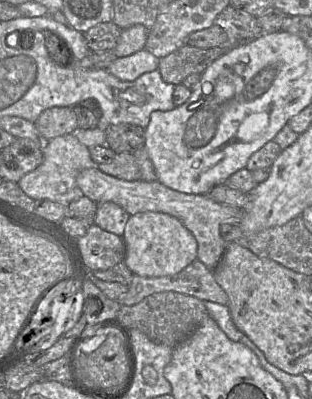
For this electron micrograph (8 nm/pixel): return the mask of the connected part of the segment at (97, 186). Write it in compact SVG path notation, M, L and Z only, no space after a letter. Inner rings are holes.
M97 166L84 169L76 177L76 183L83 195L98 203L113 202L131 216L144 212L159 212L177 218L195 237L197 259L209 270L221 260L227 243L220 235L220 225L228 218L242 218L243 210L215 202L205 195L186 194L173 190L159 181L125 181L103 173Z

